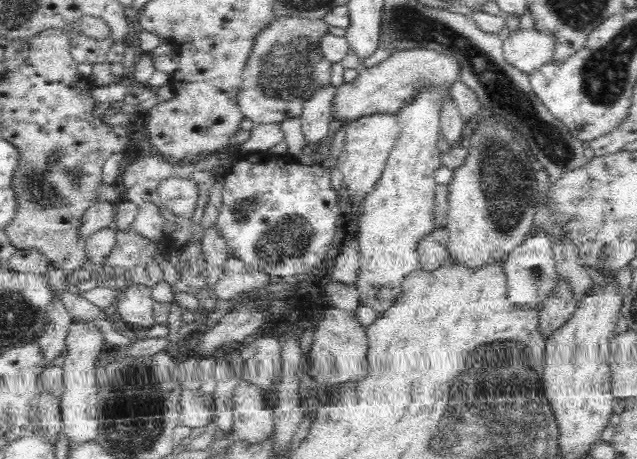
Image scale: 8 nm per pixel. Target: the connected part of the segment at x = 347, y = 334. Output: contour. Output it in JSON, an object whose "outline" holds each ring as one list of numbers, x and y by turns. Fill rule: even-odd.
{"outline":[[325,307,324,320,318,324,312,341,313,374,317,382,326,389,327,394,333,385,360,382,368,375,368,344,365,328,354,313]]}

